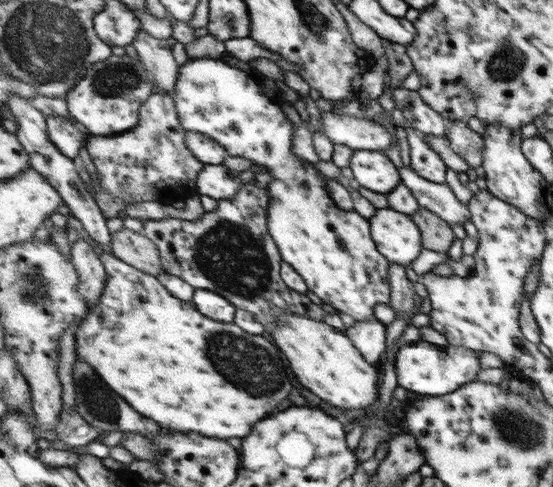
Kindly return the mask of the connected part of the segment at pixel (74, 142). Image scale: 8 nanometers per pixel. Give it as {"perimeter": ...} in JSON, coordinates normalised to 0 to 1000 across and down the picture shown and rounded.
{"perimeter":[[[85,240],[87,277],[90,290],[98,294],[112,316],[123,324],[141,326],[148,296],[157,296],[161,287],[161,271],[152,275],[137,263],[141,255],[132,255],[130,248],[116,240]]]}

